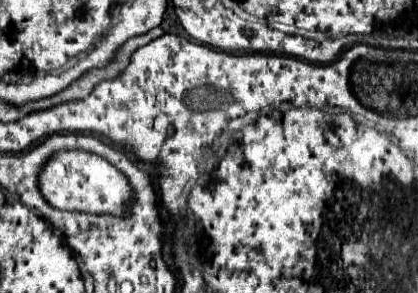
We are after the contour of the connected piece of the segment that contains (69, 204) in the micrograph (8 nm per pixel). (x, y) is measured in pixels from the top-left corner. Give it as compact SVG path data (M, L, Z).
M63 151L53 155L53 159L41 171L39 189L49 205L57 209L85 213L123 215L127 211L125 203L131 199L131 187L125 175L111 167L105 159L85 151Z

